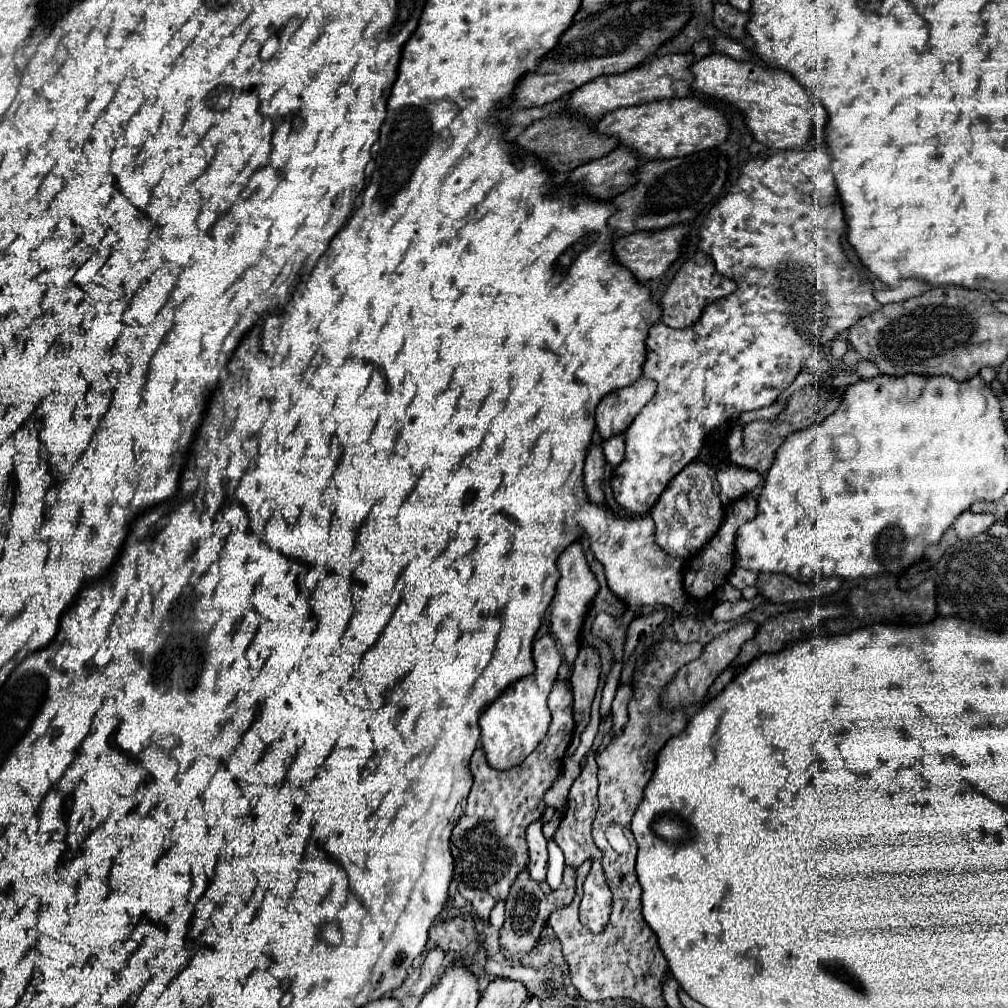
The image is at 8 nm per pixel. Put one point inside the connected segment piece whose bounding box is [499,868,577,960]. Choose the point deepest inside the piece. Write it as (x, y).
(529, 903)

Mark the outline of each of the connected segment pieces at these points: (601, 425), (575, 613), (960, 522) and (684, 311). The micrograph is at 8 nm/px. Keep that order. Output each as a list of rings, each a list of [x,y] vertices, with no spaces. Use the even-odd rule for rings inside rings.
[[[641,376],[631,386],[613,390],[597,406],[597,432],[601,438],[611,438],[619,432],[625,432],[637,412],[653,398],[657,382]]]
[[[581,540],[567,546],[565,552],[559,556],[559,574],[561,574],[561,578],[557,582],[557,594],[551,602],[551,630],[555,632],[555,636],[563,648],[565,662],[569,666],[573,666],[577,652],[579,652],[579,632],[583,626],[583,616],[587,614],[591,600],[595,598],[595,594],[599,590],[599,584],[597,584],[593,572],[589,570],[587,560],[585,560]]]
[[[963,512],[955,522],[953,528],[959,538],[971,538],[983,530],[987,530],[995,522],[993,514],[975,514],[975,512]]]
[[[703,256],[703,260],[697,260],[697,258],[691,260],[691,258],[689,258],[689,260],[677,270],[677,274],[673,276],[673,280],[671,280],[671,284],[667,286],[665,294],[661,296],[661,302],[659,302],[661,312],[663,312],[661,322],[665,322],[665,324],[671,326],[671,328],[691,326],[691,324],[695,324],[695,322],[699,320],[701,310],[703,310],[707,304],[711,304],[711,302],[715,302],[715,300],[719,300],[719,298],[723,298],[723,296],[727,296],[727,294],[731,294],[731,292],[735,292],[735,290],[737,290],[737,284],[735,284],[733,280],[717,274],[717,272],[715,272],[715,266],[713,266],[713,260],[711,260],[709,256]]]

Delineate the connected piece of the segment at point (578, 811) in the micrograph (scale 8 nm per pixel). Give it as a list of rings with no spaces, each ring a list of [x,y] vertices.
[[[591,752],[587,756],[587,764],[585,768],[581,770],[579,778],[573,782],[571,786],[571,792],[569,792],[569,806],[567,806],[567,812],[555,832],[555,842],[561,846],[563,854],[565,854],[565,864],[569,866],[579,866],[581,862],[585,862],[587,858],[593,858],[593,860],[599,860],[601,858],[601,850],[595,846],[593,842],[593,836],[591,836],[591,824],[595,820],[595,814],[597,814],[597,808],[599,808],[599,800],[597,800],[597,764],[595,764],[595,754]]]

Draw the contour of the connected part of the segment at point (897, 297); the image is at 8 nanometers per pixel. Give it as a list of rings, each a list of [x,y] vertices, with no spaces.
[[[903,280],[897,288],[885,288],[885,290],[879,290],[875,292],[875,298],[879,304],[889,304],[889,302],[903,302],[903,300],[909,300],[913,296],[919,296],[921,292],[929,290],[931,286],[927,284],[921,284],[917,280]]]

